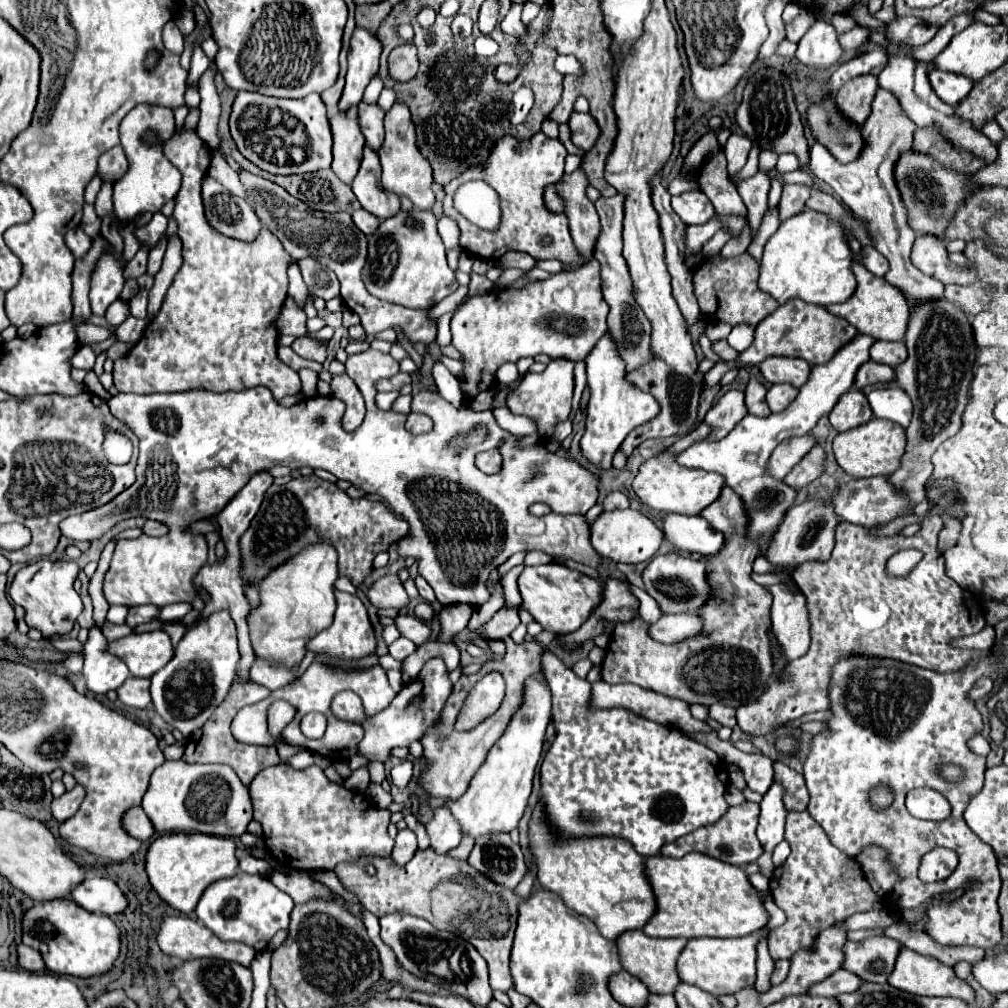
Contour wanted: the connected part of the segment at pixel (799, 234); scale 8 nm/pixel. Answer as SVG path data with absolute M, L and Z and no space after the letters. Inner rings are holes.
M803 210L787 218L787 222L781 222L779 230L765 244L757 284L779 304L791 298L821 306L845 302L857 286L851 272L851 258L851 248L841 224L815 210Z

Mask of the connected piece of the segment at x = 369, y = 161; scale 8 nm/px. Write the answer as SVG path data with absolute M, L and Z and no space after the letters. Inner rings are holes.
M365 148L361 168L351 184L353 194L357 196L359 204L371 212L373 216L379 216L381 220L391 218L399 212L399 196L389 194L381 188L381 164L373 150Z

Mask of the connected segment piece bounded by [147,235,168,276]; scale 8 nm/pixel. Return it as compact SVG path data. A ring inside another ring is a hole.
M164 235L154 249L151 249L149 253L149 259L147 264L147 273L151 276L155 276L161 268L164 254L166 251L168 238Z

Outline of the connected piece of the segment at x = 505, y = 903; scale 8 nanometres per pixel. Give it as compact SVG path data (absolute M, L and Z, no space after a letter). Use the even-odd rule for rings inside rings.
M431 848L417 850L403 872L393 866L391 858L373 858L371 862L375 862L377 866L375 876L365 874L365 860L357 864L339 864L335 868L335 874L339 876L343 888L355 894L371 914L375 914L377 918L393 912L415 914L429 920L439 930L459 932L459 936L471 942L487 960L491 988L507 992L515 986L509 968L509 954L517 926L517 906L521 902L519 896L503 886L493 884L483 874L473 870L467 862L457 862L449 856L435 854ZM437 898L445 902L439 912L435 910Z

